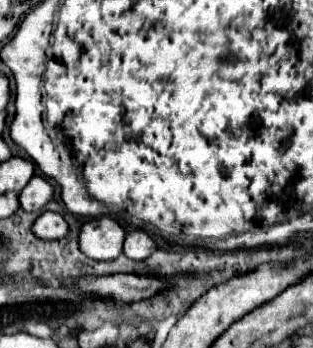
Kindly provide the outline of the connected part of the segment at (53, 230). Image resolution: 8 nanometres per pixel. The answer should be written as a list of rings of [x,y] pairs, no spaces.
[[[43,212],[33,224],[33,232],[41,240],[59,240],[69,234],[69,224],[59,212]]]

